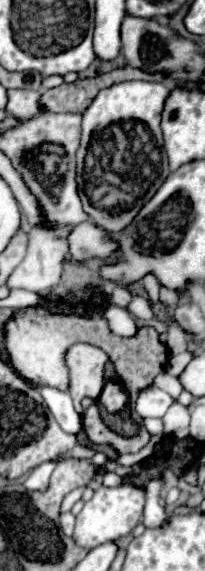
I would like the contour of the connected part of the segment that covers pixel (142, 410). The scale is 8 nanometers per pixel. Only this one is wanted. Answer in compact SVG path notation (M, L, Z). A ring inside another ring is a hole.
M150 386L140 392L140 396L136 400L136 412L142 418L162 418L174 402L176 400L170 394L166 394L164 390L160 390L156 386Z

